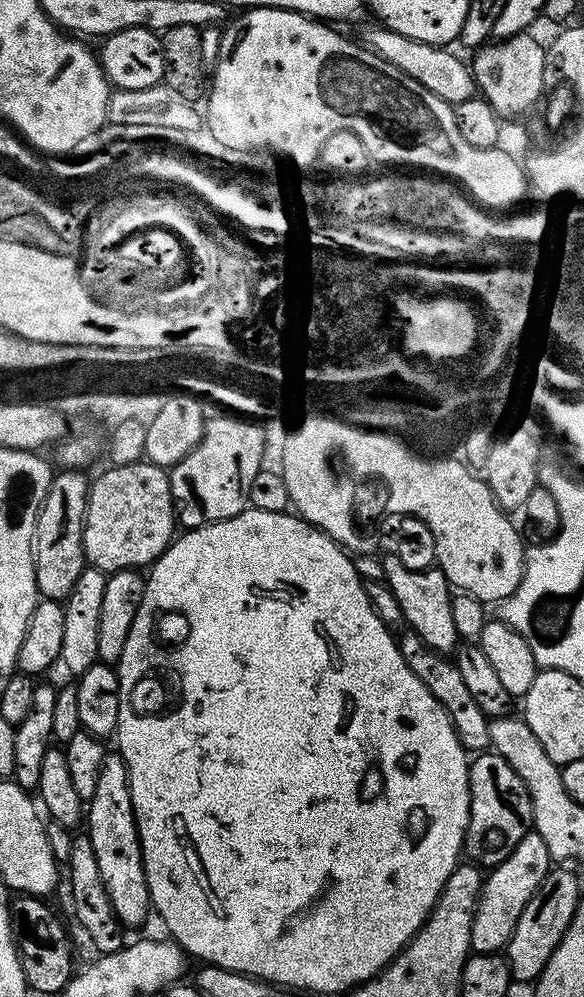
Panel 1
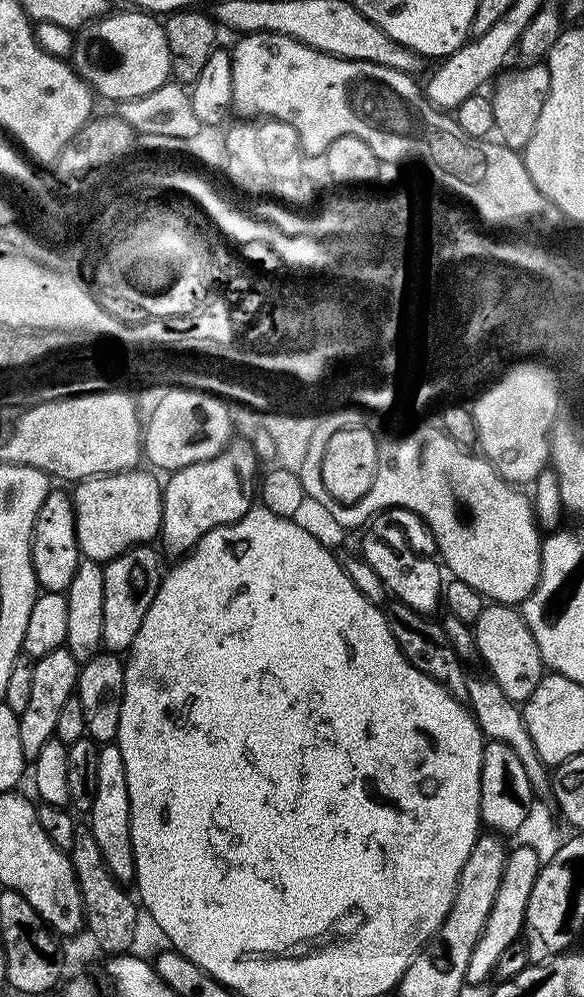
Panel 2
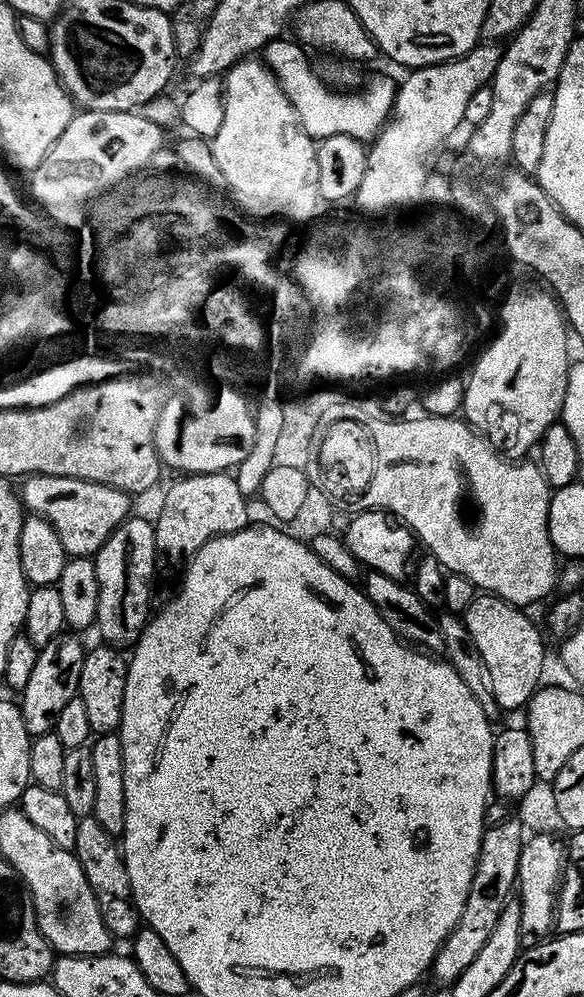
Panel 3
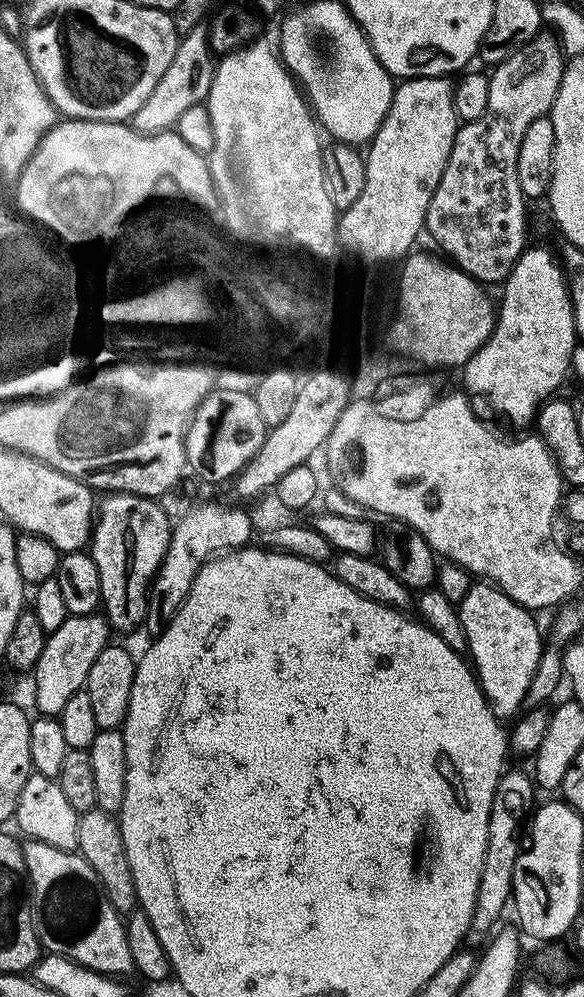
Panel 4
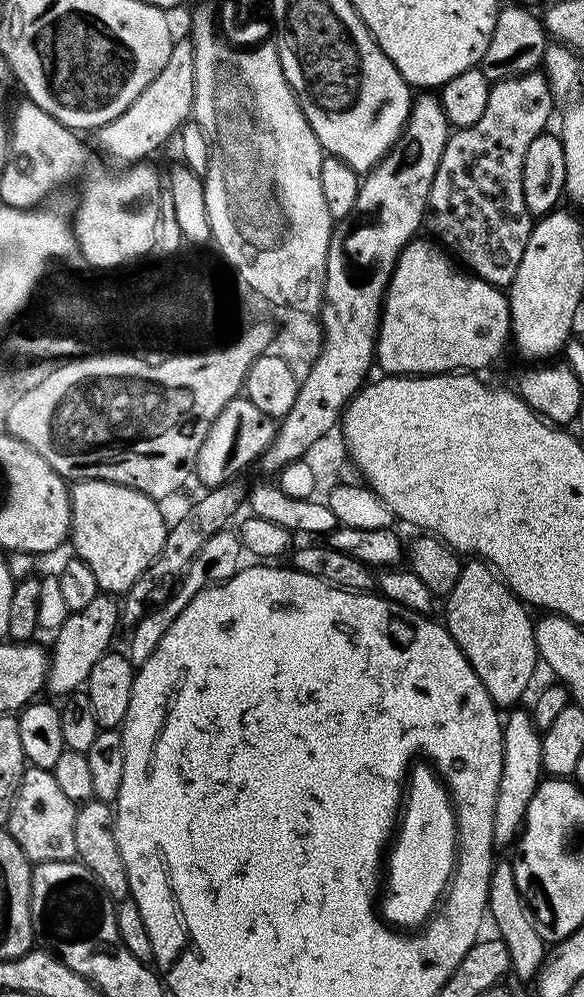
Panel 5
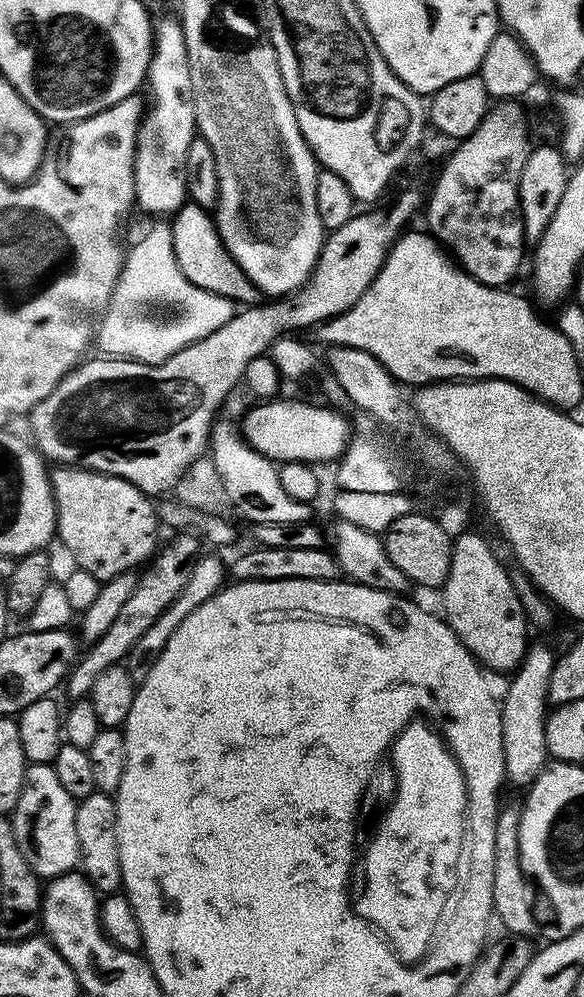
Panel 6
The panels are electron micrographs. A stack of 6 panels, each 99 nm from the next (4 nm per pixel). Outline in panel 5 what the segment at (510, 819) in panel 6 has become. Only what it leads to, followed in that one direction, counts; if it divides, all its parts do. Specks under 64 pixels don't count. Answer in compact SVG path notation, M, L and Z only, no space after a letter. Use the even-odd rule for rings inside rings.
M497 859L493 863L487 915L490 917L490 924L496 927L495 935L504 943L506 950L510 950L511 975L513 977L516 975L520 980L535 981L544 961L546 942L538 934L536 922L528 911L528 905L524 902L524 895L518 890L511 859Z

